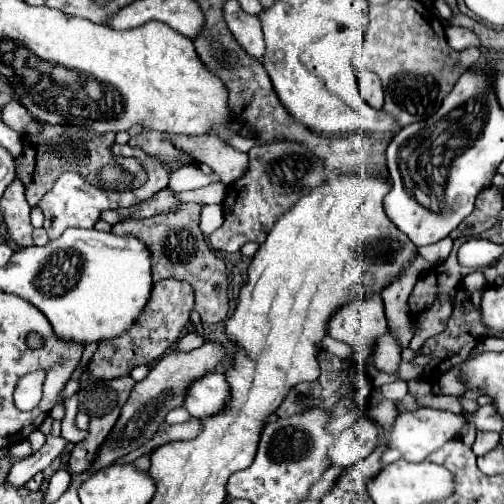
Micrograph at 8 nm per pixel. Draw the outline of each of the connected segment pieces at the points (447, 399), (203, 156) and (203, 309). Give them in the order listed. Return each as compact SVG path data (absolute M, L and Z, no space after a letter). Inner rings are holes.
M433 394L433 396L423 396L423 398L415 398L415 402L419 406L433 406L439 410L451 410L455 414L463 412L463 406L459 402L459 398L455 396L445 396L445 394Z
M167 136L173 140L173 144L189 154L195 156L197 162L205 162L221 176L223 184L233 184L245 174L245 168L249 166L247 154L227 146L221 142L219 136Z
M181 204L177 214L159 214L145 220L125 220L113 226L113 234L133 234L137 236L151 252L153 260L153 280L175 278L191 284L195 290L195 310L201 316L201 322L223 322L227 318L229 300L227 300L227 272L225 262L215 256L209 248L203 232L199 230L199 204Z

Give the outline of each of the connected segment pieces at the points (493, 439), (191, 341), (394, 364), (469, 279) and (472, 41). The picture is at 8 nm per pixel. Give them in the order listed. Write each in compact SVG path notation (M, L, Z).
M477 432L477 440L473 444L473 452L477 456L485 454L487 450L491 452L499 444L499 434L497 432Z
M185 334L185 336L181 336L181 340L177 340L177 346L175 346L175 350L179 350L179 352L191 352L193 348L199 348L203 344L203 338L201 336L197 336L197 334Z
M391 330L377 340L375 344L375 352L373 352L373 364L377 366L377 370L387 372L387 374L397 374L399 370L399 362L401 362L401 348L395 340L395 336L391 334Z
M475 270L463 278L463 288L469 292L483 292L487 288L487 280L481 270Z
M447 26L445 28L445 38L447 44L459 52L467 50L467 48L481 48L481 42L477 38L477 34L471 28L463 28L463 26Z

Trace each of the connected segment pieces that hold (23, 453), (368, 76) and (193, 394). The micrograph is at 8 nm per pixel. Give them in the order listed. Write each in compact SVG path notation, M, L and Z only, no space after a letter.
M22 440L17 444L13 444L13 446L9 447L9 453L12 456L19 457L21 459L26 458L33 454L33 450L31 448L28 440Z
M359 72L357 82L359 82L359 90L361 90L363 100L371 108L381 110L381 106L383 106L383 88L381 88L379 76L373 76L373 72Z
M209 372L201 380L193 380L185 396L185 408L193 418L207 418L225 408L229 400L229 384L221 372Z

